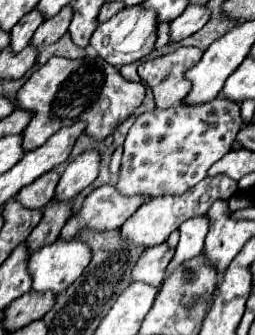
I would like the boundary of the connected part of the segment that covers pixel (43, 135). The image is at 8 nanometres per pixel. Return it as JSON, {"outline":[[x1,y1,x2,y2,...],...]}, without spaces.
{"outline":[[50,57,46,65,32,73,32,77,20,87,16,101,20,109,32,113,28,127,22,131,22,149,34,151,48,137,58,133,70,123,84,121,86,135,94,141,110,137,116,127,128,119,142,105,146,89,142,83,126,81,110,63,102,59,64,59]]}

